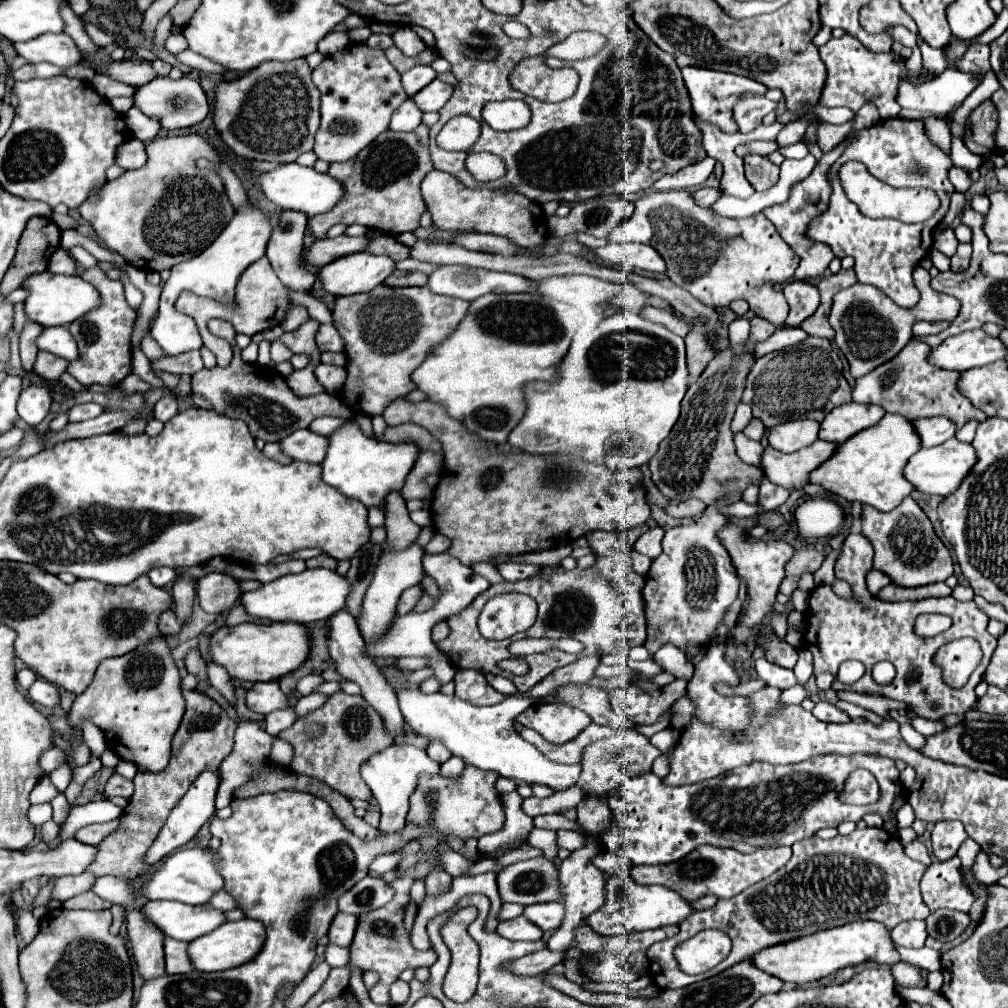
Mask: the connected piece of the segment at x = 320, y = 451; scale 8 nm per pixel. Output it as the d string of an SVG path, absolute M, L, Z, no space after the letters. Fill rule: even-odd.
M295 430L279 444L283 454L287 454L291 460L312 464L321 464L327 450L327 438L313 434L311 430Z

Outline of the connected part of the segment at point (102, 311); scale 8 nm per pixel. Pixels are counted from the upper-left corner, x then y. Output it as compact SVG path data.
M99 266L85 268L81 278L97 288L101 294L101 306L87 312L79 320L69 324L69 332L77 340L79 358L69 362L67 372L79 380L83 386L91 384L119 384L131 372L131 330L135 322L135 310L127 304L123 294L123 284L119 280L109 280Z

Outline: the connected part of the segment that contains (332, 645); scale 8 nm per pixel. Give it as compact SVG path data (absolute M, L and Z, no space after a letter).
M339 610L335 614L331 614L327 618L327 626L329 626L329 634L327 634L327 646L329 646L329 654L333 658L333 662L337 664L337 672L345 678L345 680L351 680L355 684L361 686L361 696L383 716L387 728L397 736L403 732L403 716L401 716L401 710L399 710L399 704L397 704L397 694L395 690L385 682L385 678L381 676L377 664L373 658L367 658L365 654L365 640L359 632L359 626L357 626L357 620L347 612L347 610Z

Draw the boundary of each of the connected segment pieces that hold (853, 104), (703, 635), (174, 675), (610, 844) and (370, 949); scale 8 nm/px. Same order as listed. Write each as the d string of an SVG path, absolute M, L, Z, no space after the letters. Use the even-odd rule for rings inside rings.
M843 36L843 38L831 38L827 44L819 48L819 56L827 68L827 80L819 98L819 104L825 108L837 108L837 106L847 106L853 112L857 112L863 104L873 102L881 114L881 118L895 118L899 116L899 104L895 102L899 82L907 80L909 84L917 84L919 78L933 80L935 74L929 72L925 66L909 78L909 70L905 66L905 60L895 62L895 56L891 52L887 54L875 54L869 52L857 38L853 36Z
M711 506L697 522L685 522L665 532L661 542L663 552L653 560L643 586L643 600L647 604L647 650L673 644L685 652L693 644L709 648L715 640L717 626L737 600L741 582L729 552L717 540L717 530L725 524L727 518L719 514L719 506Z
M157 638L127 656L103 660L89 688L75 698L69 722L79 730L81 720L89 718L101 728L109 750L113 750L119 758L133 762L139 770L159 772L169 762L171 740L185 714L185 698L179 682L179 670L171 658L165 638ZM131 714L135 714L139 724L137 734L131 734Z
M823 754L799 764L775 766L775 764L747 764L743 768L735 768L725 772L725 776L717 776L711 780L703 780L691 786L667 788L661 784L657 776L639 776L627 780L619 790L607 794L607 802L613 810L611 826L601 834L601 842L607 850L617 856L629 860L629 864L667 864L681 860L691 850L701 844L735 848L739 852L755 852L757 848L769 846L791 846L797 840L813 836L821 828L835 828L841 822L859 822L865 814L879 814L885 826L895 824L895 802L903 798L903 786L899 782L899 770L895 762L885 756L865 756L865 754ZM853 768L867 768L877 782L881 784L881 800L873 806L847 806L837 800L837 792L841 790L845 778Z
M397 878L391 882L391 888L395 888L393 900L377 908L375 912L365 912L359 916L359 924L355 930L355 938L351 942L351 964L363 968L363 970L373 970L379 974L379 982L371 990L371 1000L375 1004L391 1004L389 998L389 986L399 978L399 974L407 968L421 968L421 966L431 966L437 960L435 950L417 950L407 938L407 932L403 928L403 910L409 902L409 888L413 884L413 878Z

